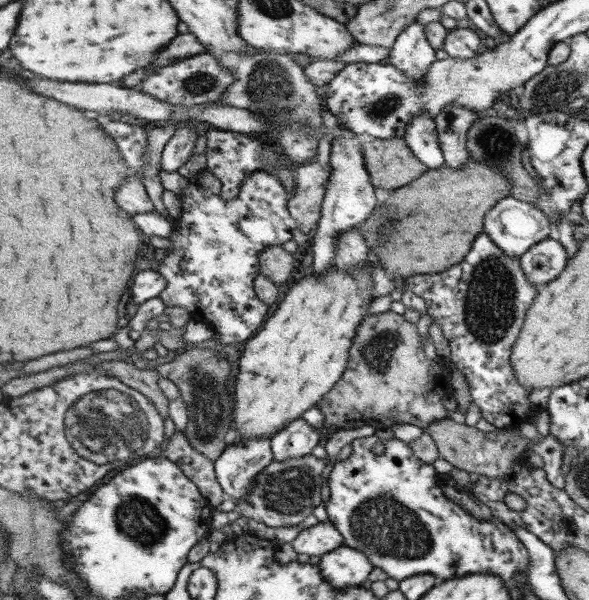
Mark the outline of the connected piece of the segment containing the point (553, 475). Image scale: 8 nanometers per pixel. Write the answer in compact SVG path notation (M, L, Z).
M550 434L543 442L534 443L531 451L537 453L543 459L543 470L547 474L547 480L555 488L563 489L565 484L565 474L562 473L562 463L564 449L561 442L557 441Z

